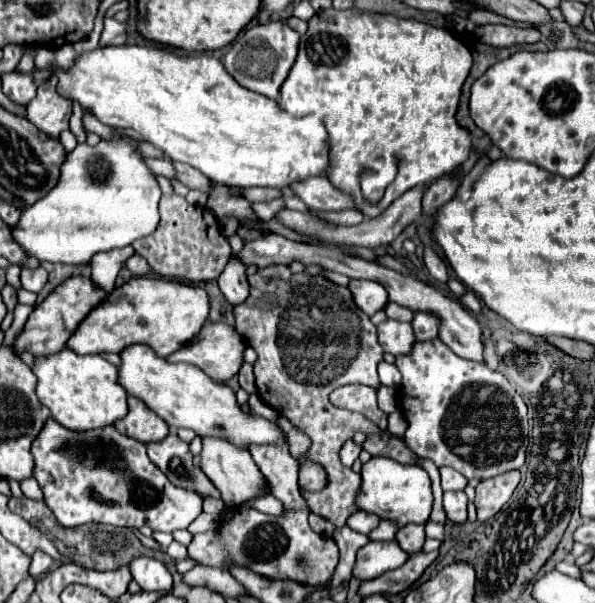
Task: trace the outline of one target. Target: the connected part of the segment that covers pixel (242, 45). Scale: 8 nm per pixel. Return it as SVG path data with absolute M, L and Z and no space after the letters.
M268 22L248 28L242 36L232 42L228 54L224 56L226 72L244 88L264 94L272 100L280 96L280 86L286 80L298 52L298 32L292 30L286 22Z

